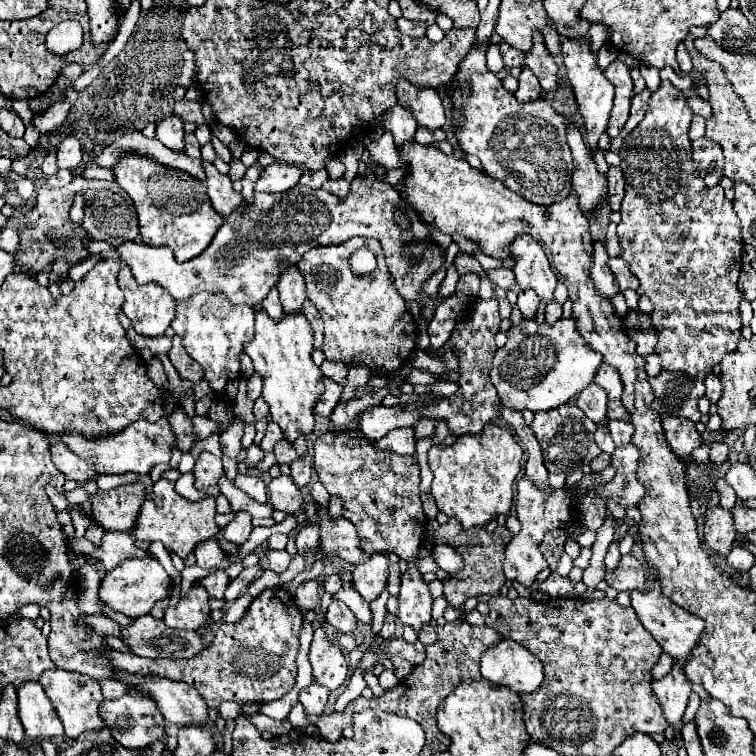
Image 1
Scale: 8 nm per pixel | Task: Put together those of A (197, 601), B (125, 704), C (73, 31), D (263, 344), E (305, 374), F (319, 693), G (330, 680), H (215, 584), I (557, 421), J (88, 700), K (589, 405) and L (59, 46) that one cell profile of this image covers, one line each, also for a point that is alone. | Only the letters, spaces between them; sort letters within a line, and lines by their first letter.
A
B
C L
D E
F
G
H
I
J
K

